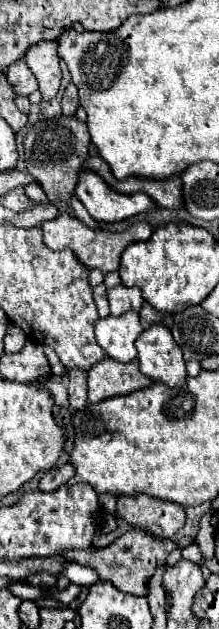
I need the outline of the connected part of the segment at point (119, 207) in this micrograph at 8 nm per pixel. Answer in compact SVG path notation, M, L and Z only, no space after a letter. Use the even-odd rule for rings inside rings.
M83 170L77 176L75 196L83 202L89 214L101 222L119 222L133 214L155 208L155 202L143 192L119 194L111 190L103 178L99 178L99 174L91 174L91 170Z

